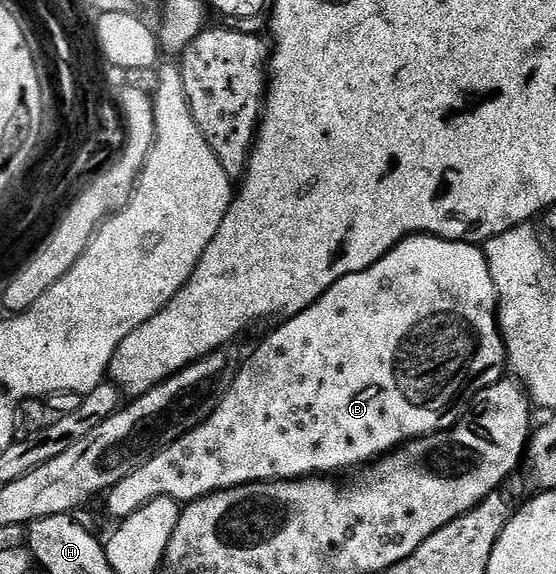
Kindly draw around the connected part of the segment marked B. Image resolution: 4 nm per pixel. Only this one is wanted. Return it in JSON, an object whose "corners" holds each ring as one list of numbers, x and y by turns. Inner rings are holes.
{"corners":[[409,236,405,240,399,241,392,250,390,250,383,258,379,258,379,262,375,262,367,270,363,270,359,274,347,274,343,278,339,278,339,282,335,282,335,286,331,286,331,290,323,293,310,308,303,310,299,314,288,317,253,353,249,356,249,361,240,365,239,371,233,377,233,385,227,390,227,394,219,402,219,406,212,414,205,419,202,424,196,424,186,436,181,436,169,448,164,448,159,454,155,454,143,466,139,466,131,474,127,474,127,478,123,478,123,482,119,482,114,488,109,489,107,499,109,499,109,512,116,518,124,518,135,514,135,510,139,510,147,502,151,502,155,498,163,498,170,496,178,502,188,502,198,500,204,496,210,496,213,492,221,492,225,488,234,488,235,486,243,486,251,482,263,482,264,480,299,480,302,478,321,478,326,474,337,474,333,472,341,472,344,468,353,468,352,470,360,469,362,466,368,466,374,460,381,459,382,456,393,451,394,448,400,448,401,445,408,440,417,440,420,436,430,436,432,432,445,432,448,428,453,428,460,422,461,417,466,415,469,410,469,405,473,403,473,399,480,394,487,386,498,384,499,381,506,375,507,361,505,358,505,343,501,337,501,327,497,324,497,291,495,290,495,282,491,282,491,270,487,266,487,258,484,251,478,245,467,244,464,240,441,240,438,236]]}

